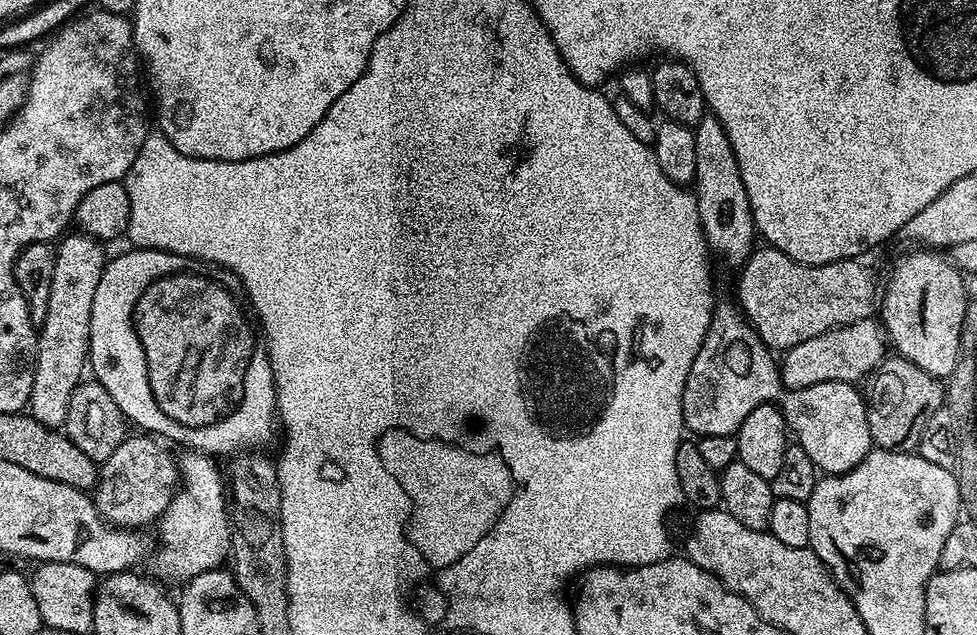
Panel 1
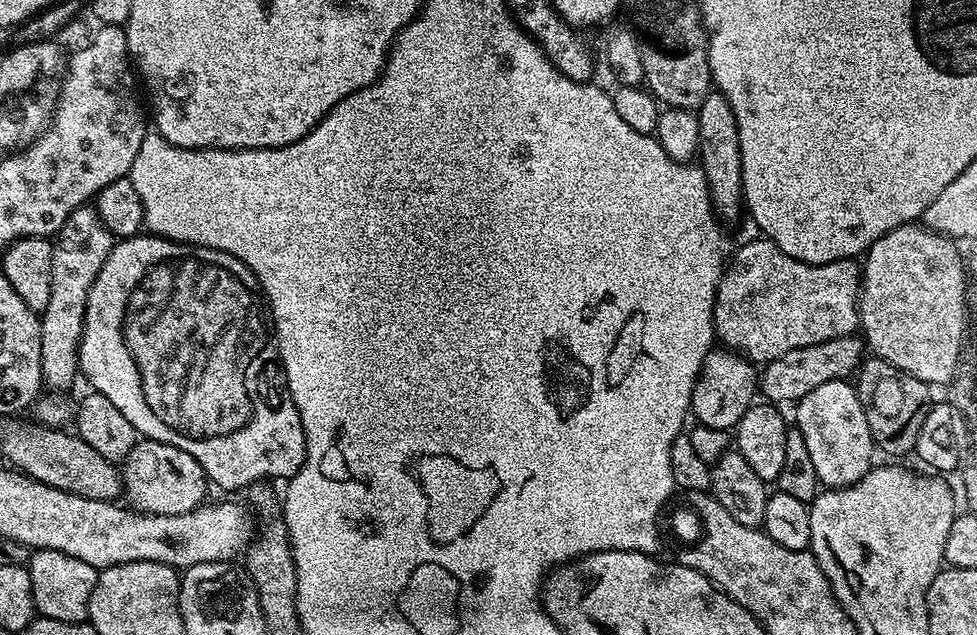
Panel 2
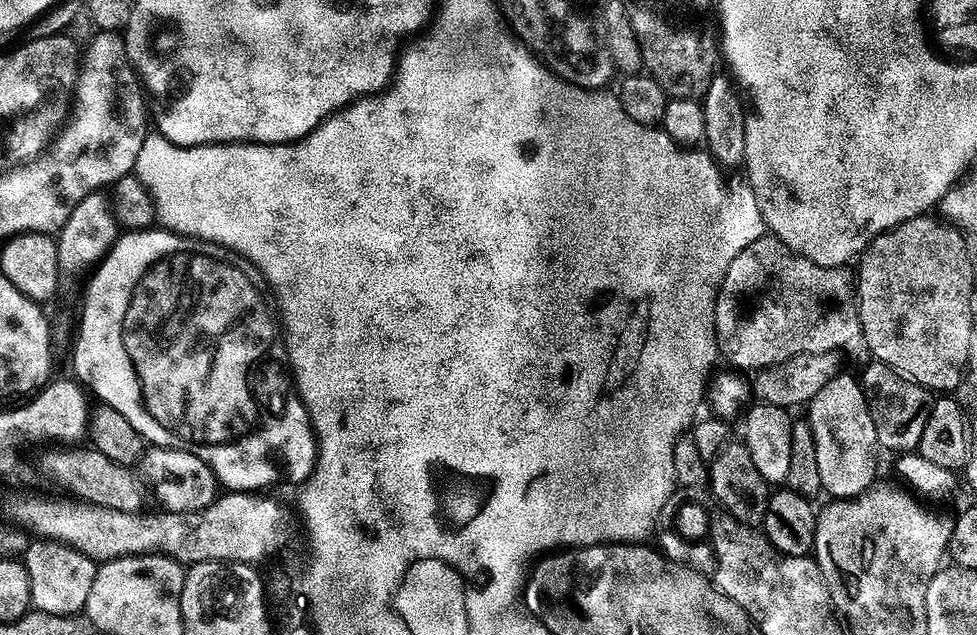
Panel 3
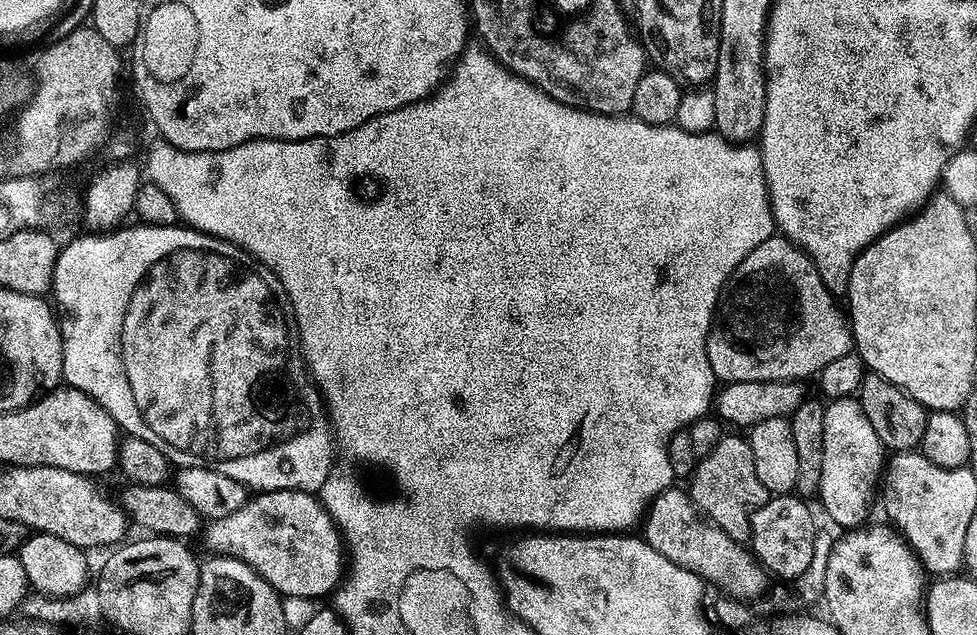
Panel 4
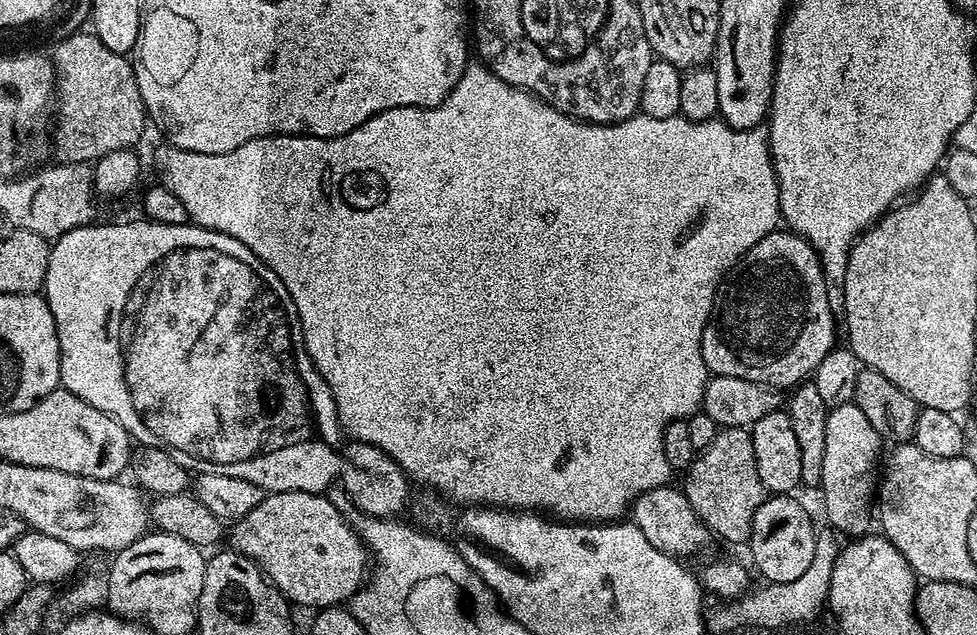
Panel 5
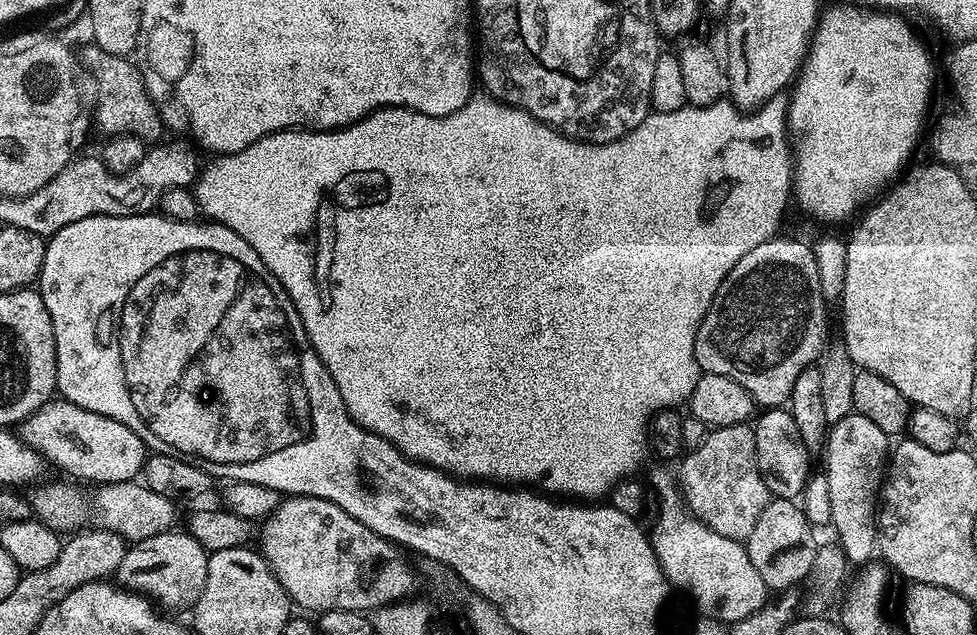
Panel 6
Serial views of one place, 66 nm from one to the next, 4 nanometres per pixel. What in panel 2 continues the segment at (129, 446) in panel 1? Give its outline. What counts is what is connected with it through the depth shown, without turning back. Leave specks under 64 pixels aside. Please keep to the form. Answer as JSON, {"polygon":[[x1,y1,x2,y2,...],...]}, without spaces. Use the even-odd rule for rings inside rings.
{"polygon":[[140,438,122,461,122,488,133,509,153,516,177,516,195,512,205,503,210,481,203,466,186,450]]}

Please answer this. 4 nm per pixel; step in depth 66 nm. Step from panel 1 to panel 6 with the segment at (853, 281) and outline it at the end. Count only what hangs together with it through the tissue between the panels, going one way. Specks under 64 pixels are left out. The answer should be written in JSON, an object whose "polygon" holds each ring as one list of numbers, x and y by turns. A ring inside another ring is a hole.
{"polygon":[[773,238,762,242,762,246,754,246,754,250,750,250,750,254,742,257,734,266,734,270,730,270,730,274,726,274,722,286,718,286,718,290,714,294,714,302,710,302,710,310,706,310,706,318,702,318,702,326,698,330,696,341,694,342,694,354,696,355,696,361,698,362,701,373,722,374,726,378,738,382,738,386,745,388,752,395,752,399,756,401,757,405,764,410,787,405,790,394,794,390,794,381,798,379,798,374,802,374,802,370,813,367,819,361,821,353,824,351,825,345,829,340,829,305,824,299,822,286,818,282,818,262,816,261,816,255,807,243,804,245,800,240,780,239]]}

